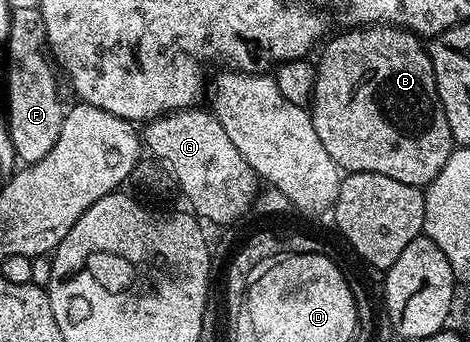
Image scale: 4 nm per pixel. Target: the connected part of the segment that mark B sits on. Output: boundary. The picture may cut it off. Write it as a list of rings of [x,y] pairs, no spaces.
[[[365,25],[346,31],[322,46],[323,54],[315,65],[315,92],[311,94],[309,112],[322,146],[340,170],[347,173],[376,173],[389,175],[397,183],[430,185],[441,167],[445,167],[453,142],[449,119],[445,119],[439,102],[428,46],[418,35],[398,25]]]

